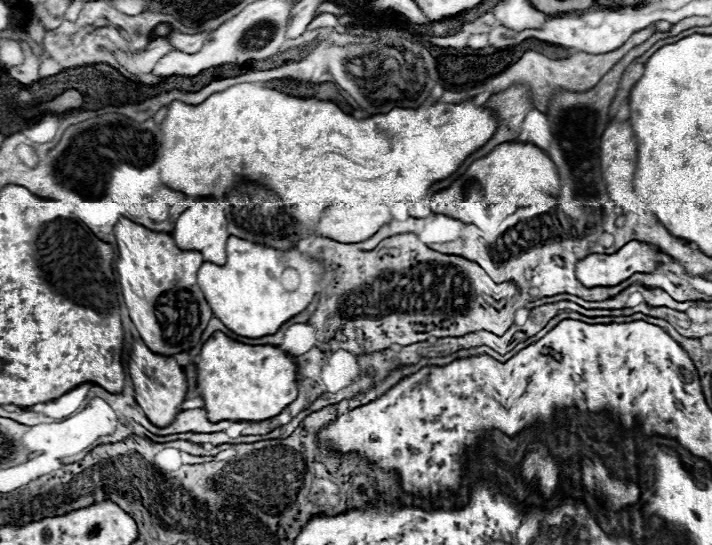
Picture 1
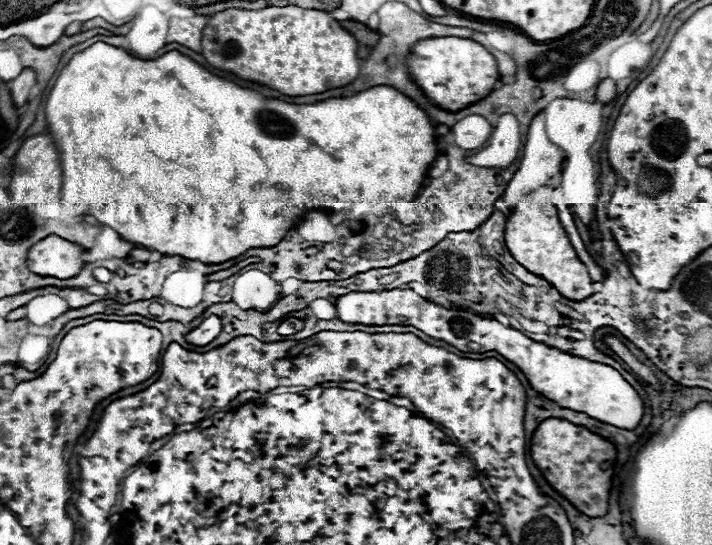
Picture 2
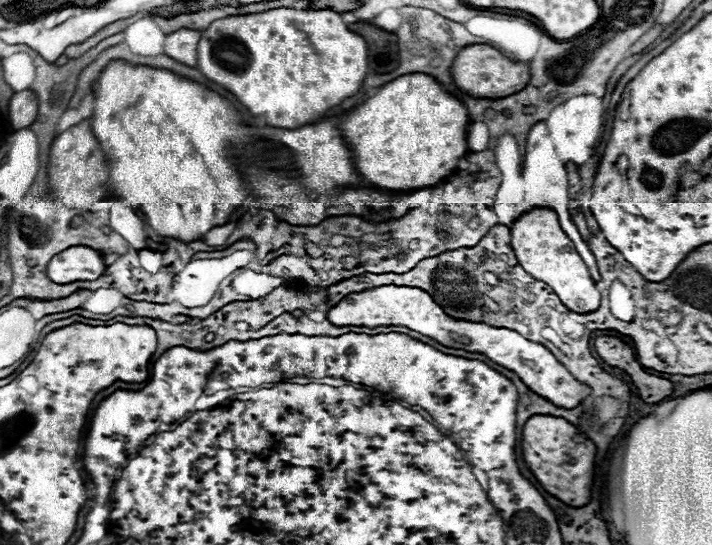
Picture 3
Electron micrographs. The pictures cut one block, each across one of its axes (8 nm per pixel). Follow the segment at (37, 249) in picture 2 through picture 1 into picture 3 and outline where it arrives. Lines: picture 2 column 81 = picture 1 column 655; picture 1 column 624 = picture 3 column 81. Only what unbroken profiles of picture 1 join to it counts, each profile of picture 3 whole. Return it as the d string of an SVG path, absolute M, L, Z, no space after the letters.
M70 246L56 254L46 266L46 276L56 284L96 280L104 272L106 264L102 262L102 254L88 246Z

